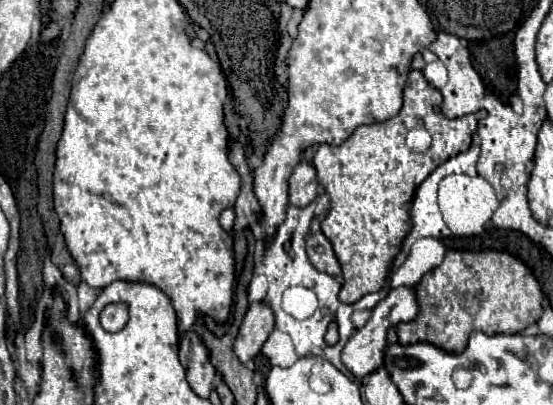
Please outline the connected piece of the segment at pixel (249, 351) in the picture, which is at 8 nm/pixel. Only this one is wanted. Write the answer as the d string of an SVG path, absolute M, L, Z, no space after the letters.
M264 301L252 303L240 325L240 333L234 341L234 353L238 355L238 359L242 363L246 363L248 359L254 359L272 331L274 331L272 309Z

